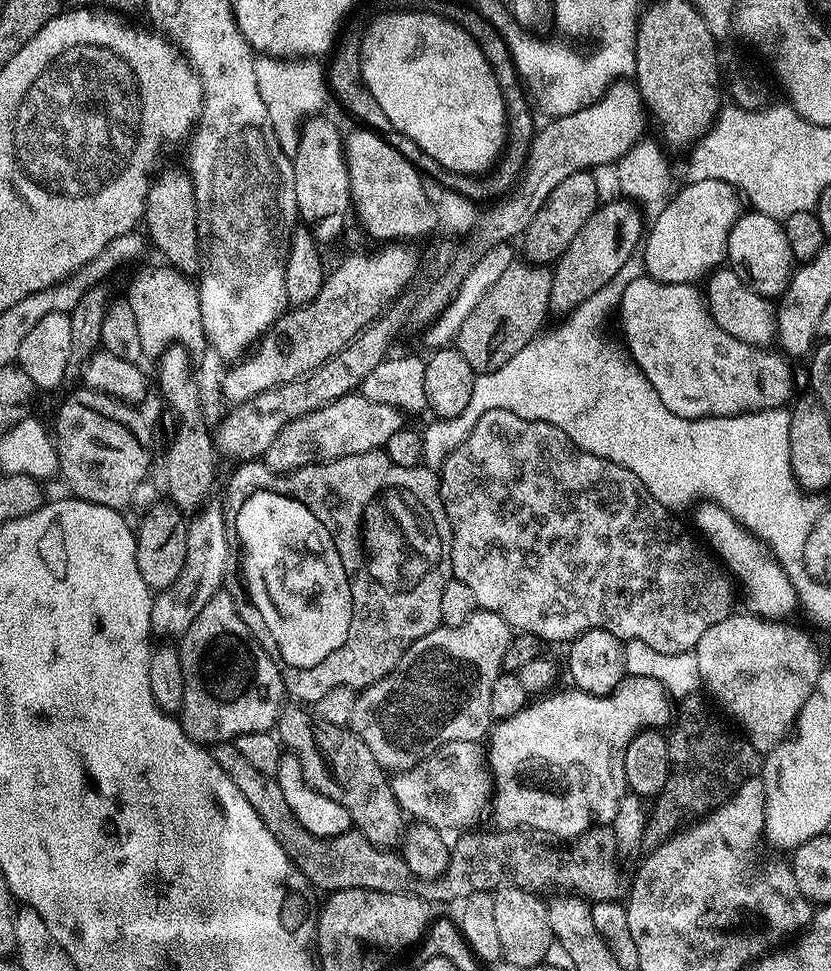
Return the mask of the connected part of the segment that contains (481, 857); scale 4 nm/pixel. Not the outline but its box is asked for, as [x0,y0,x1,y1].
[210,742,626,902]

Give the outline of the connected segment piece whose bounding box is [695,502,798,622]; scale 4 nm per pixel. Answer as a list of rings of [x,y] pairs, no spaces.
[[[700,502],[696,508],[695,531],[706,541],[707,547],[718,557],[721,565],[730,573],[733,581],[744,591],[744,604],[753,616],[764,620],[784,622],[792,611],[797,611],[798,601],[794,586],[772,557],[772,552],[752,532],[746,531],[722,506],[711,502]]]

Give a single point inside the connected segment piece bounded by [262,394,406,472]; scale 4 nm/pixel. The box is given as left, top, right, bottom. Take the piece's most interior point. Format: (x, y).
(353, 424)

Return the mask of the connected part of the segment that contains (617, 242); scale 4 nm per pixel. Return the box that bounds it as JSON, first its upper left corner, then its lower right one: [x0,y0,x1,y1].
[548,198,646,310]

